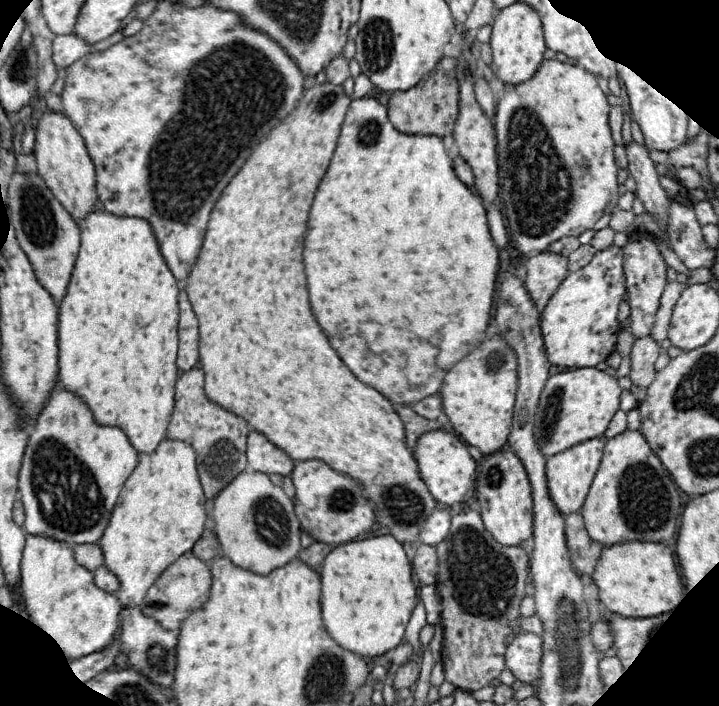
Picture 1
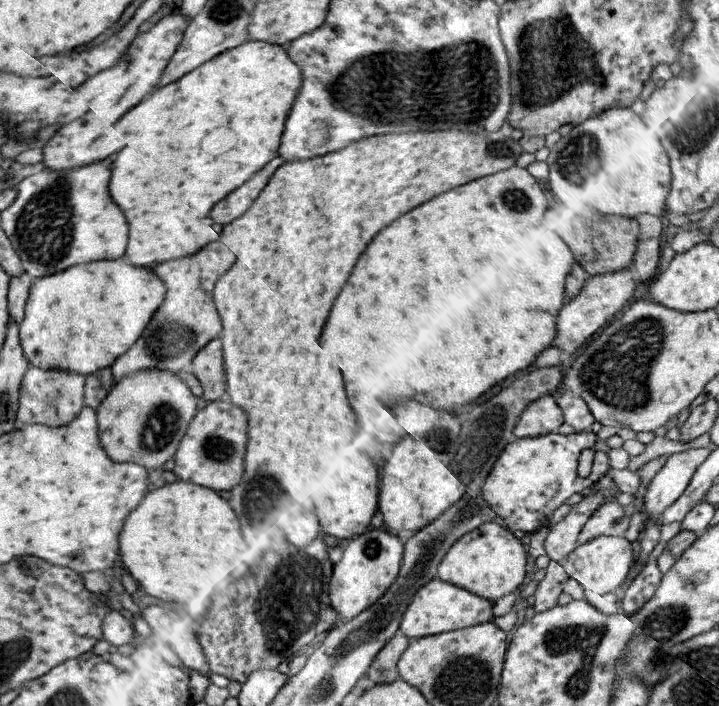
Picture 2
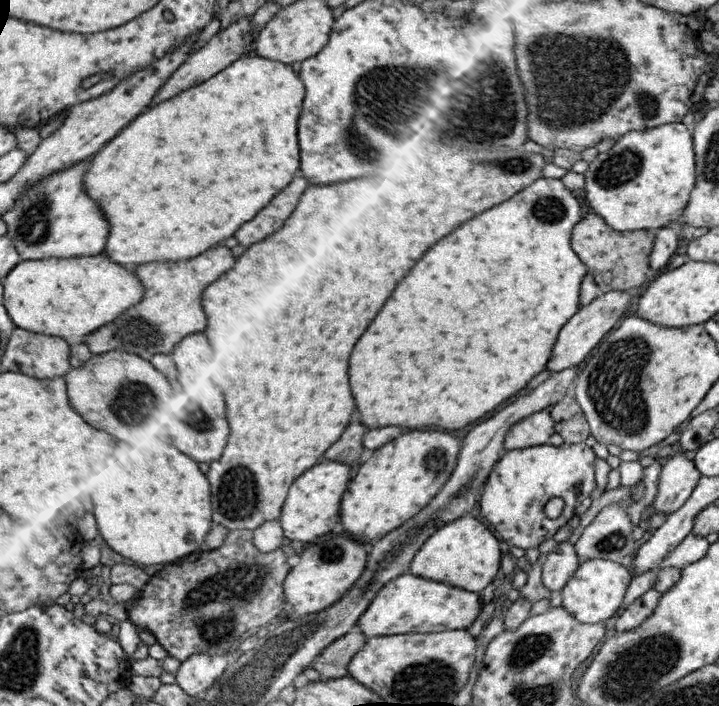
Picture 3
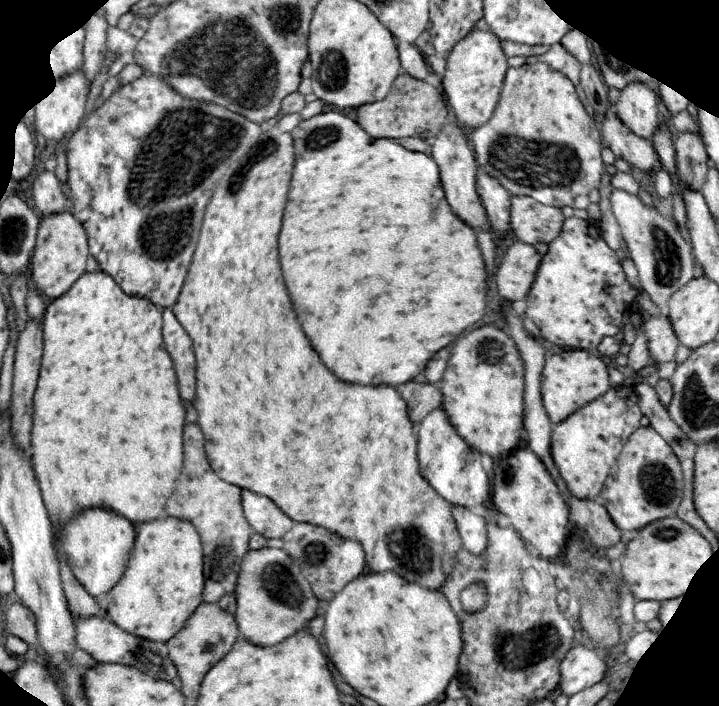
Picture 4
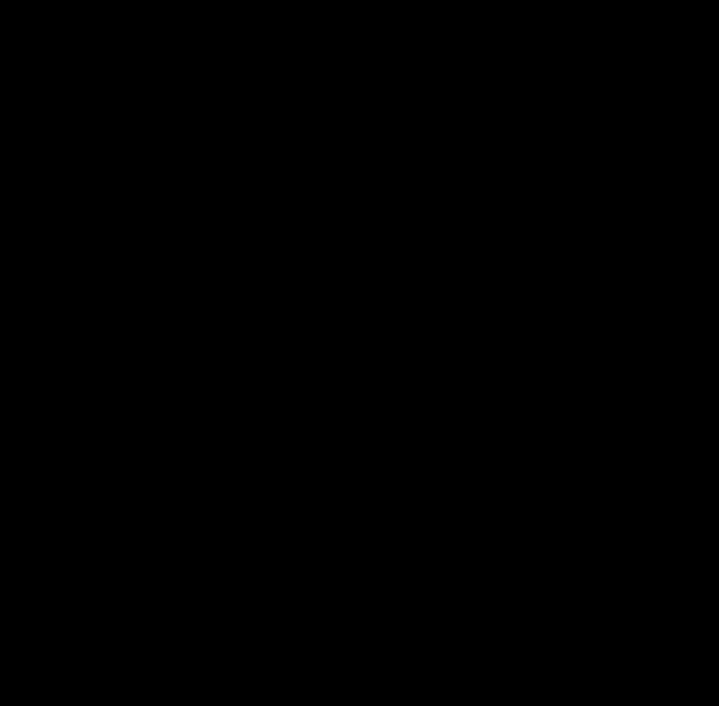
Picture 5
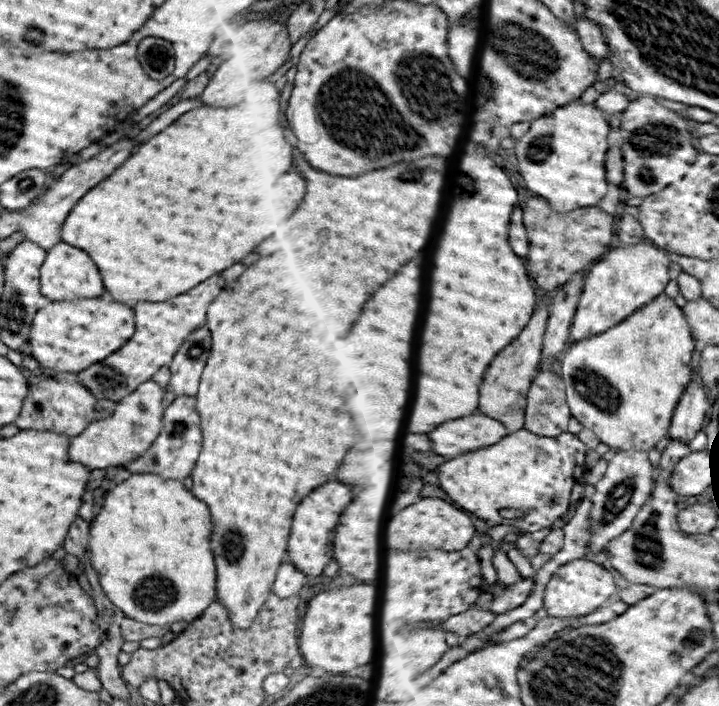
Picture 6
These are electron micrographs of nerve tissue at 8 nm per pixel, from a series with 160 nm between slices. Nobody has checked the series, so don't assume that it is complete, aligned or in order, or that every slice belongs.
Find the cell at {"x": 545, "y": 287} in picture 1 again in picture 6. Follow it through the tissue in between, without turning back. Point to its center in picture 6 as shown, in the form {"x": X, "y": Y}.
{"x": 454, "y": 439}

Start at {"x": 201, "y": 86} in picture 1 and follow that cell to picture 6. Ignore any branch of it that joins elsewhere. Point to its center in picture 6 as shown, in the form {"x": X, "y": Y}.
{"x": 376, "y": 64}

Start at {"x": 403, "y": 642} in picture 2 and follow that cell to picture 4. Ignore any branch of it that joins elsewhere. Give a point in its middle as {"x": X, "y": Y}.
{"x": 603, "y": 532}

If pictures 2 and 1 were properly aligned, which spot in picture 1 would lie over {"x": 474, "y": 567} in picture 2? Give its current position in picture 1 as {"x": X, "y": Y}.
{"x": 572, "y": 416}

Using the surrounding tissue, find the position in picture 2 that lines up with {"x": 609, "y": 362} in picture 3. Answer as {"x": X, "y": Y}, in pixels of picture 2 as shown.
{"x": 615, "y": 352}

